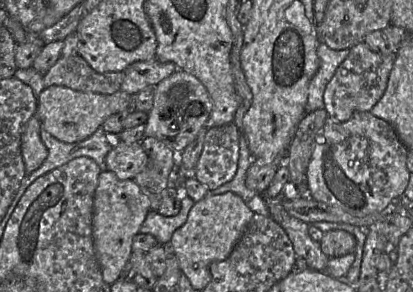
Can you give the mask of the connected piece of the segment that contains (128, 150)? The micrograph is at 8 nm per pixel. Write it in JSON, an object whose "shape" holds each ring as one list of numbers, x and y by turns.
{"shape":[[118,135,111,136,109,142,112,144,111,151,106,156,106,167,119,179,134,179,147,166,148,155,140,143,126,144,119,141]]}

